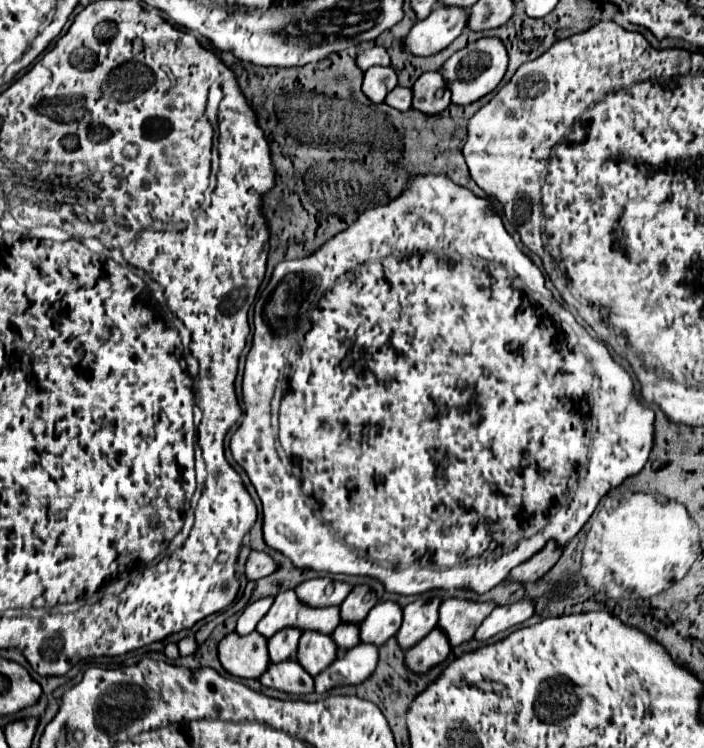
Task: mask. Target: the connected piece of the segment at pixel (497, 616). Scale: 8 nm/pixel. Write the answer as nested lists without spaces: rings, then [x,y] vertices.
[[[529,598],[517,600],[513,604],[497,606],[491,612],[491,616],[479,626],[479,630],[475,632],[475,638],[485,642],[485,640],[489,640],[491,636],[495,636],[495,634],[499,634],[503,630],[529,620],[533,614],[535,614],[535,600],[529,600]]]

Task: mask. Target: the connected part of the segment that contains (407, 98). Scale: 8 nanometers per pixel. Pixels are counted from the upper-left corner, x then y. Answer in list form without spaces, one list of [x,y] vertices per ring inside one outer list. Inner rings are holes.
[[[397,86],[391,94],[387,94],[385,102],[387,102],[389,106],[393,106],[393,108],[397,108],[397,110],[405,112],[405,110],[409,110],[409,108],[411,108],[411,96],[413,96],[411,88]]]

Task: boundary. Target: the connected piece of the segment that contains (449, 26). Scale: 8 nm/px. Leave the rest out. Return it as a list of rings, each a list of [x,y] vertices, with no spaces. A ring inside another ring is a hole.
[[[435,8],[425,20],[419,20],[405,38],[405,48],[415,56],[431,56],[449,46],[467,24],[465,8]]]

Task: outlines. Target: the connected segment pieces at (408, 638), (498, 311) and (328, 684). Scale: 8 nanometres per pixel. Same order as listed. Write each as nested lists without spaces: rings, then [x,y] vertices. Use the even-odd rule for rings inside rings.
[[[419,598],[403,608],[403,624],[397,632],[397,642],[403,650],[409,650],[421,638],[425,638],[439,622],[441,598]]]
[[[415,176],[415,178],[411,178],[403,196],[399,196],[397,200],[393,200],[385,206],[377,206],[377,208],[363,212],[363,216],[359,216],[359,220],[351,228],[339,232],[333,240],[329,240],[325,246],[321,246],[313,256],[299,258],[299,260],[285,260],[285,262],[275,266],[275,272],[273,272],[269,284],[261,290],[257,302],[255,302],[255,332],[253,332],[253,346],[247,354],[245,372],[243,372],[243,402],[245,402],[245,416],[243,416],[241,426],[231,436],[231,452],[233,452],[233,458],[245,468],[249,480],[253,482],[253,486],[255,486],[261,502],[263,502],[263,538],[265,538],[267,546],[285,554],[297,568],[313,568],[313,570],[325,570],[325,572],[335,572],[335,574],[375,576],[385,584],[385,588],[389,592],[397,592],[397,594],[423,594],[423,592],[433,590],[433,588],[443,588],[443,590],[447,590],[447,588],[471,588],[477,594],[491,590],[493,586],[503,582],[515,566],[523,564],[535,552],[539,552],[547,540],[553,538],[561,546],[565,546],[583,528],[583,524],[589,520],[589,516],[597,508],[599,500],[609,492],[609,488],[619,486],[627,476],[637,474],[645,466],[649,450],[653,446],[653,418],[655,418],[655,414],[651,408],[645,408],[635,400],[631,376],[611,358],[611,354],[603,342],[591,340],[591,336],[585,332],[585,328],[581,328],[577,324],[575,316],[569,310],[565,310],[561,304],[555,302],[553,294],[545,288],[545,278],[543,278],[541,270],[517,248],[515,240],[505,230],[501,218],[489,210],[487,200],[475,196],[471,190],[451,182],[445,176]],[[581,338],[589,338],[589,352],[579,342]],[[287,362],[291,364],[291,370],[293,370],[291,378],[289,378],[289,392],[281,400],[279,424],[273,424],[271,398],[273,398],[273,390],[279,382],[279,374],[283,370],[283,364],[287,364]],[[279,442],[281,442],[280,445],[281,448],[283,446],[284,452],[277,452]],[[286,452],[291,456],[291,460],[299,466],[299,470],[301,470],[299,478],[295,478],[291,474],[292,467],[290,470],[283,468],[281,460],[285,461]]]
[[[357,644],[341,652],[341,656],[319,676],[315,676],[315,690],[321,694],[333,686],[337,686],[337,678],[341,684],[359,684],[371,676],[379,658],[379,648],[375,644]]]

